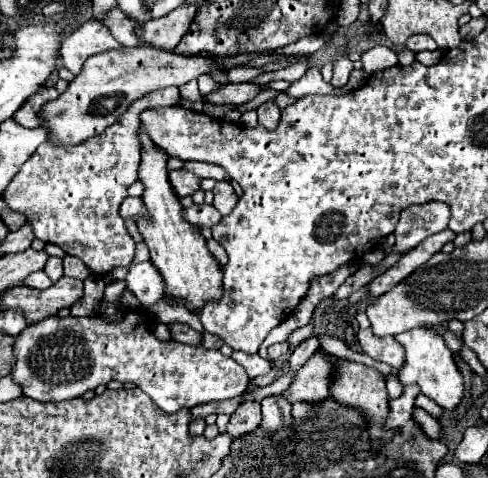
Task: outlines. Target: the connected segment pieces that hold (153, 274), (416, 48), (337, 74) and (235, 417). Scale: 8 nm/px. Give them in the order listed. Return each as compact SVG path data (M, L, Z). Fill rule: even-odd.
M149 260L133 266L125 276L125 282L129 292L133 292L139 298L139 302L143 296L145 308L151 308L157 300L163 298L163 276Z
M411 36L409 40L407 40L407 48L409 50L413 50L413 52L421 52L421 50L435 50L437 48L437 44L435 44L435 40L431 40L429 36Z
M339 54L339 58L333 62L333 66L335 68L333 68L333 80L331 80L331 84L337 88L337 86L343 86L347 82L347 78L349 78L349 74L353 70L353 62L347 60L345 54Z
M247 400L231 414L231 420L227 422L227 434L231 436L231 440L251 434L257 430L259 420L261 420L261 404L255 400Z

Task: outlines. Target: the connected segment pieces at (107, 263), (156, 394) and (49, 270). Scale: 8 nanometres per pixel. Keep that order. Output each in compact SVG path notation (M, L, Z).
M161 88L135 100L107 132L85 140L85 144L59 148L43 142L13 176L3 192L3 200L11 210L25 214L35 238L59 244L65 254L81 258L96 275L106 275L117 266L127 266L135 256L135 242L119 216L119 204L127 196L129 184L135 182L141 162L137 140L139 114L147 108L169 108L179 102L179 88Z
M131 310L121 320L109 322L103 314L93 316L47 316L37 324L27 326L13 344L13 368L11 378L21 386L23 394L37 402L61 402L79 398L89 390L95 390L99 384L109 380L133 382L137 384L163 412L177 412L179 408L193 408L195 404L235 398L247 388L247 374L243 368L229 356L223 356L219 350L207 350L203 346L195 348L183 342L163 342L151 332L153 318L147 310Z
M49 256L49 260L47 260L47 264L45 264L45 274L53 280L53 282L57 282L61 276L63 276L63 260L61 258L57 258L57 256Z

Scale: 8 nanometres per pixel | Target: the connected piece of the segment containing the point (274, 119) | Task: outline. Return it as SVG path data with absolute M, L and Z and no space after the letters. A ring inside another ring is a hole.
M269 100L269 102L265 102L257 108L257 116L259 116L259 126L263 126L267 130L275 130L277 124L279 124L281 110Z

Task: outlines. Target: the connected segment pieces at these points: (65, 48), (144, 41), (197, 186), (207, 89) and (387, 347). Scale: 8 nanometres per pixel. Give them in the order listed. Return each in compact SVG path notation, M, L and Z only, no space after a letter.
M87 20L83 22L73 34L69 34L61 42L59 56L63 60L63 66L71 74L79 74L83 62L99 52L121 48L121 44L111 36L111 32L99 22L99 20Z
M179 6L163 18L147 20L143 34L139 36L141 46L153 46L157 50L173 50L195 16L195 6Z
M173 170L169 174L171 186L177 192L179 198L183 196L193 196L197 190L201 190L201 178L191 174L191 172L183 172L183 170Z
M201 76L197 82L199 82L201 94L211 94L211 92L221 90L221 84L217 84L217 82L215 82L213 78L209 78L209 76Z
M369 328L357 332L359 344L365 354L369 354L373 360L387 362L395 368L401 368L405 364L405 350L395 338L379 338Z

